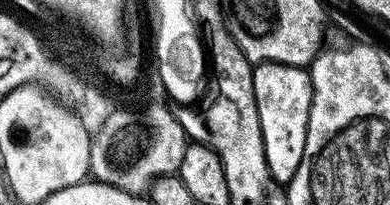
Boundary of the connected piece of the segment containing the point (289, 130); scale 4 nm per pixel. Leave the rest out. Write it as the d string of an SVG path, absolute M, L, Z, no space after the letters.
M259 63L253 68L253 84L267 165L276 183L287 185L295 177L295 169L299 169L299 161L303 161L303 145L307 145L307 121L313 100L311 77L304 67Z

